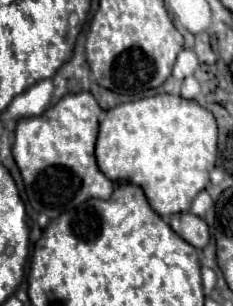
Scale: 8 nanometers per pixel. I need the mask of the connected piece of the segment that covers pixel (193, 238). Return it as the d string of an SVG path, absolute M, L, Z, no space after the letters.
M176 213L170 217L170 227L192 247L204 249L210 241L210 231L204 219L192 215L192 213Z

